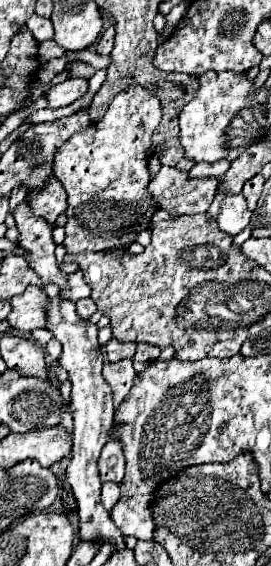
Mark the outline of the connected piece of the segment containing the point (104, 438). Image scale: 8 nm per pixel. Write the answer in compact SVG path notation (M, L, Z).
M64 297L48 299L46 305L46 329L54 333L54 337L62 343L60 365L68 371L72 381L72 399L70 409L74 415L74 457L66 469L66 481L72 487L72 493L78 503L80 515L80 539L94 541L98 545L112 541L114 549L124 549L124 535L118 531L110 513L102 507L100 489L102 481L98 475L98 455L102 447L110 439L110 431L114 425L114 405L112 405L112 391L110 385L102 377L102 351L98 343L98 325L82 319L76 313L76 303Z

